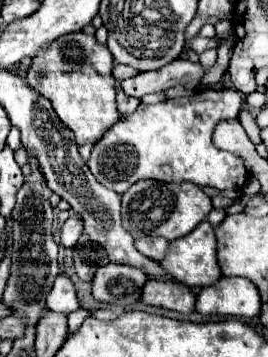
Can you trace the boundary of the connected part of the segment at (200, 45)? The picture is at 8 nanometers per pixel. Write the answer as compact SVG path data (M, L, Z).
M194 37L192 39L192 49L200 55L202 51L206 51L206 49L212 49L212 47L216 47L218 45L218 41L216 39L204 39L204 37Z

